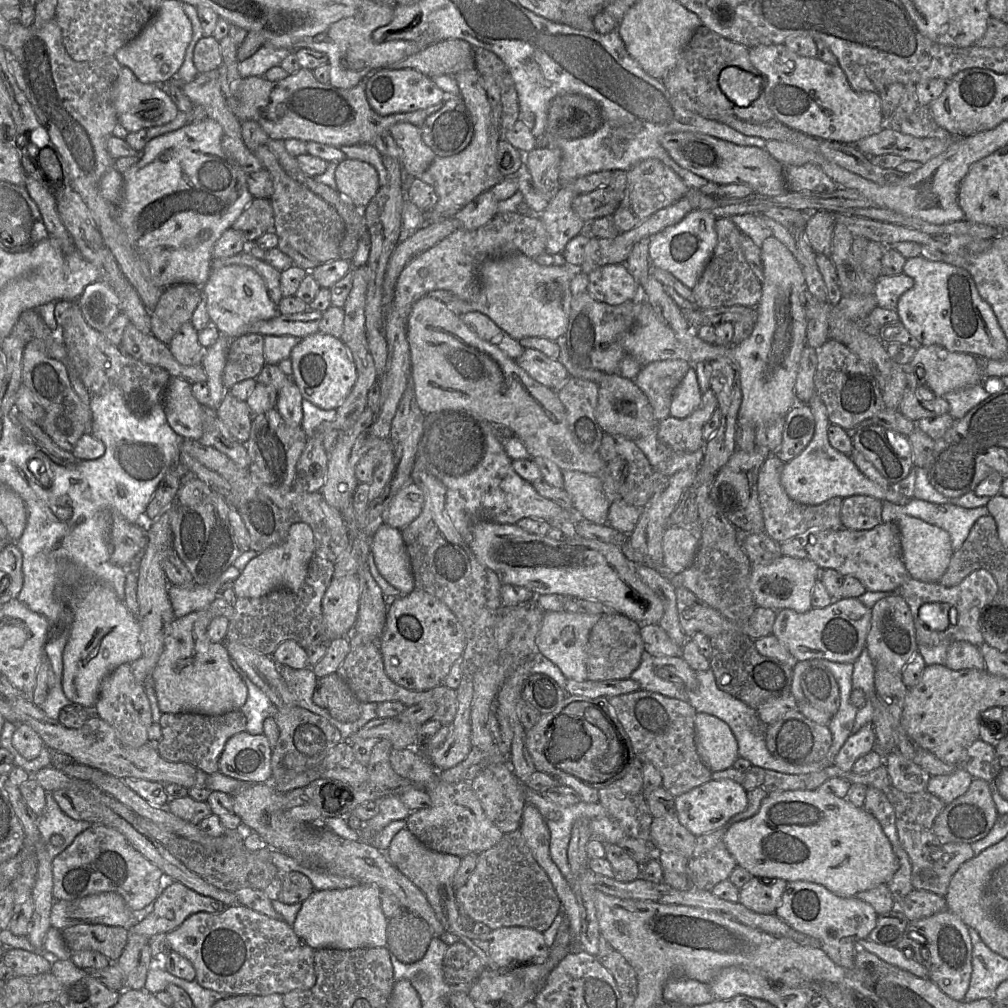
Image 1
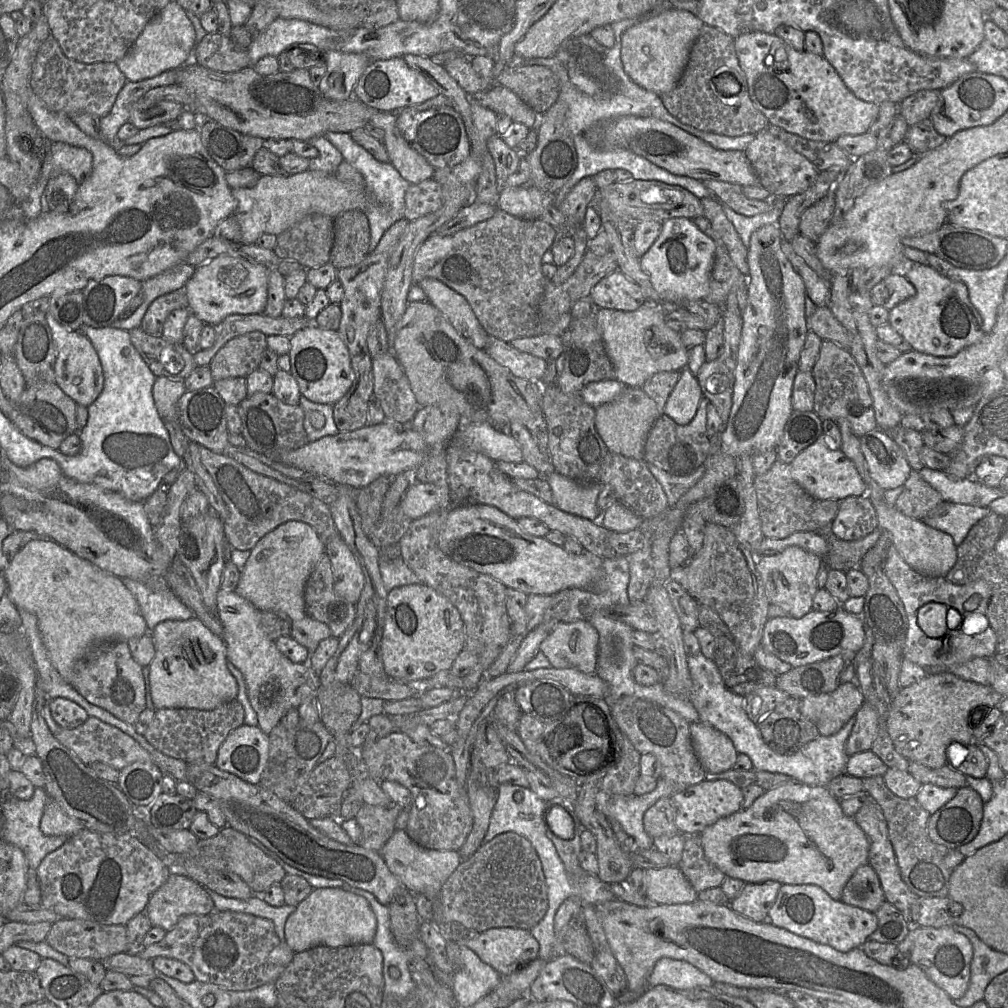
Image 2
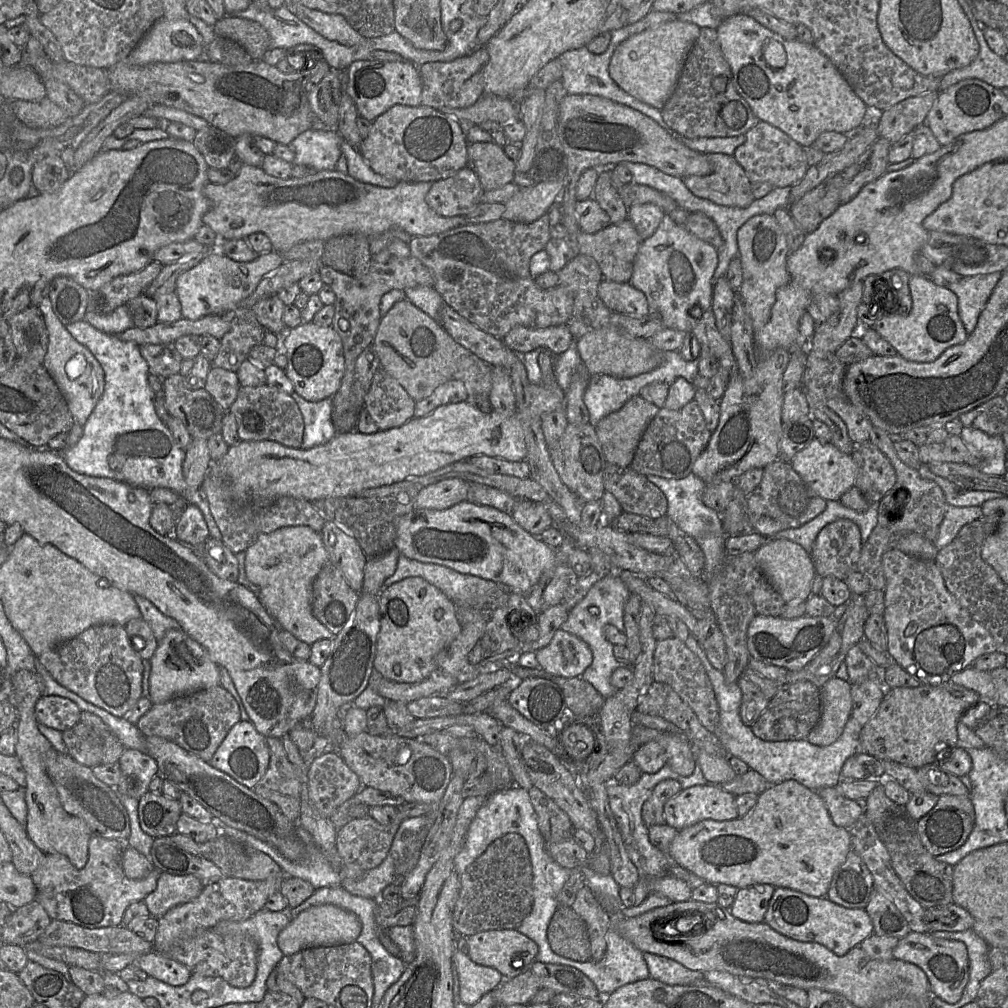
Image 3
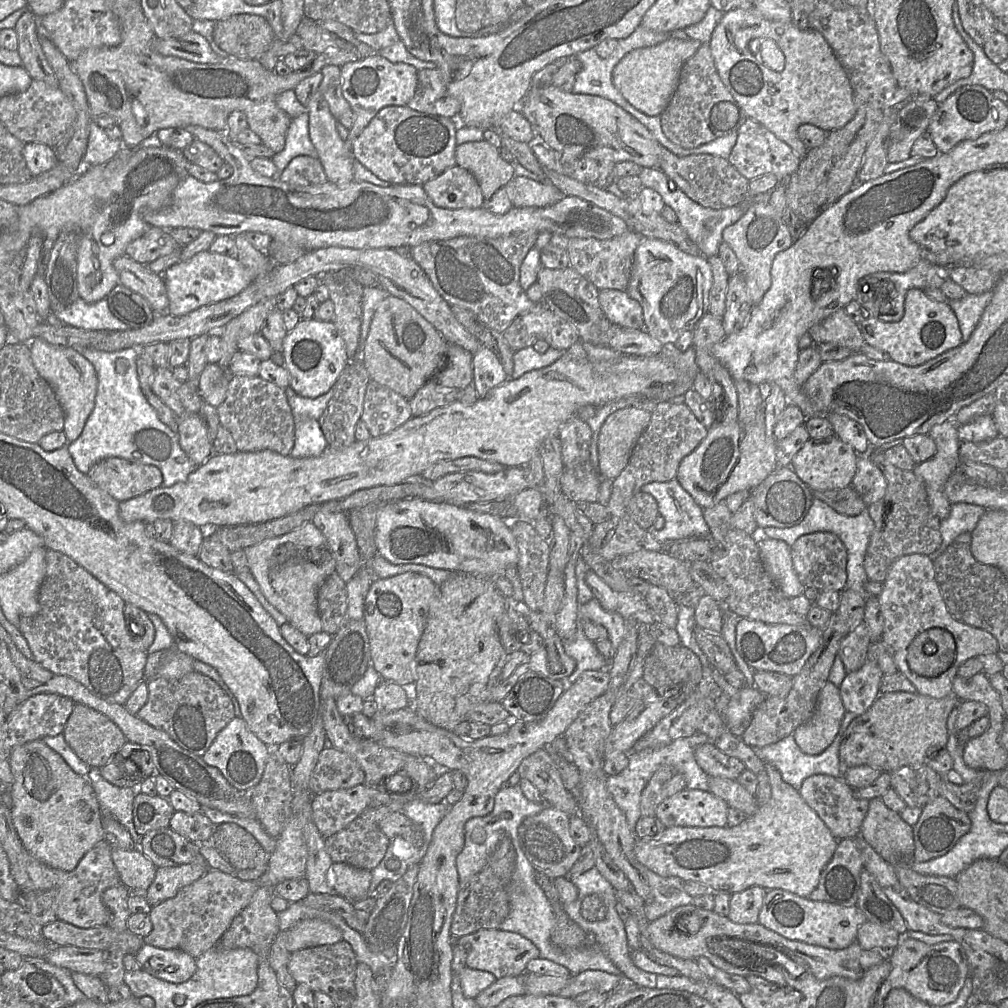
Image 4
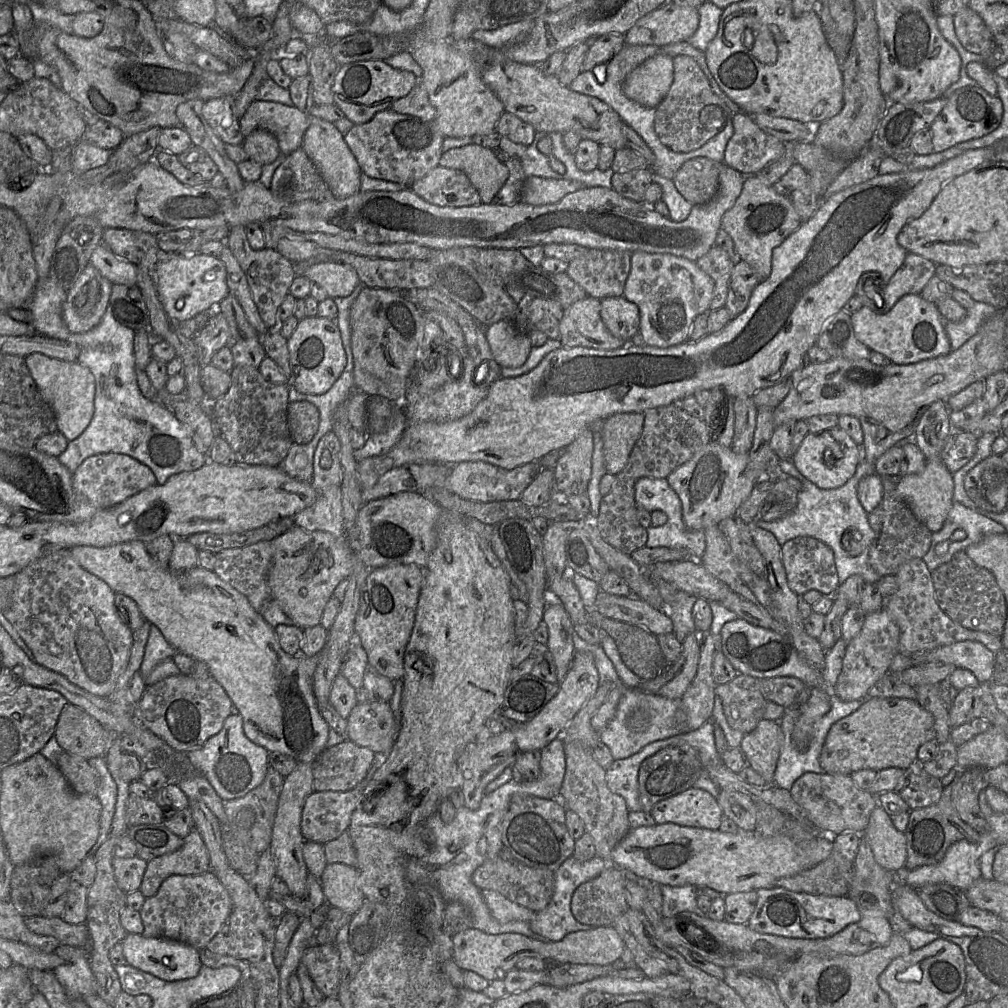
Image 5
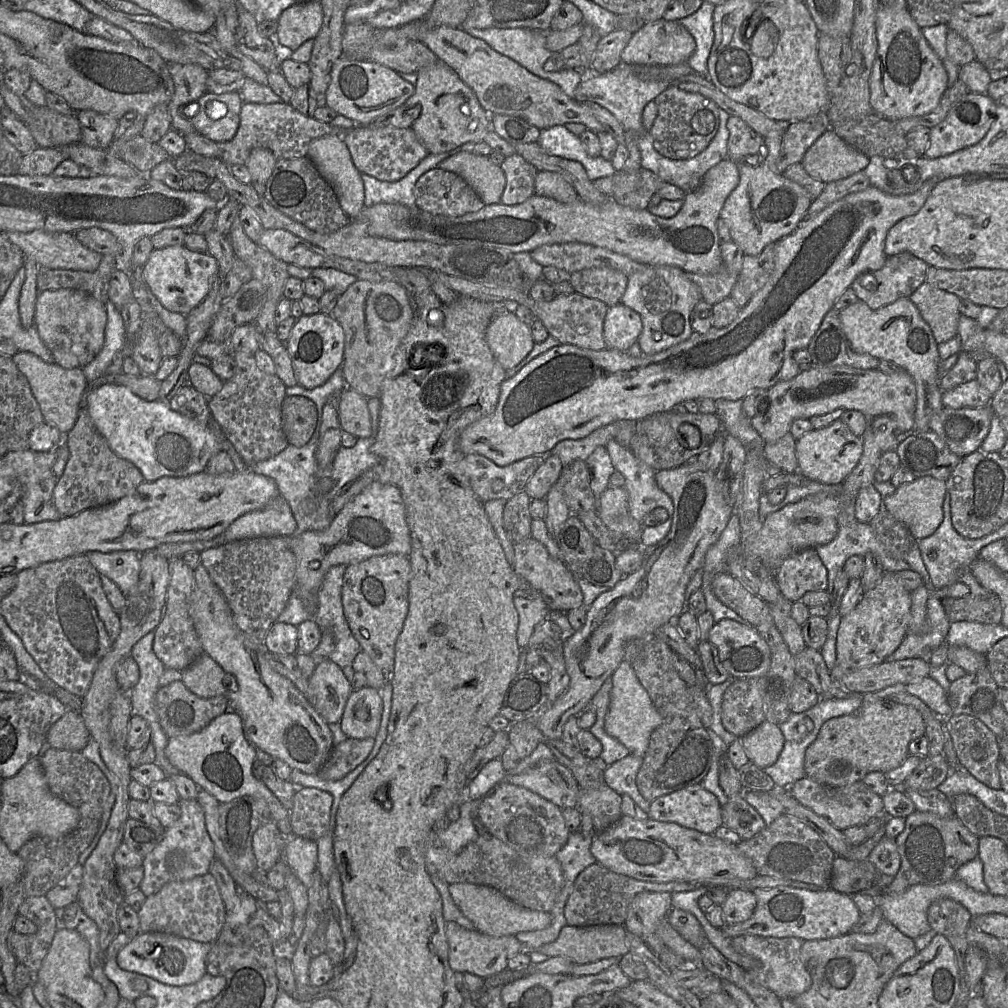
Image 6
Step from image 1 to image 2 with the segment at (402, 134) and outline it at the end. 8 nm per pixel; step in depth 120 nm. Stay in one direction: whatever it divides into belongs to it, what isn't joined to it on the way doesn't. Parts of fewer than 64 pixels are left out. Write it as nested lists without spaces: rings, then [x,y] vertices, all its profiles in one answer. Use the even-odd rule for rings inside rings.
[[[377,112],[371,116],[369,123],[385,132],[383,144],[388,152],[389,163],[410,185],[432,179],[435,169],[403,137],[397,126],[396,114]]]

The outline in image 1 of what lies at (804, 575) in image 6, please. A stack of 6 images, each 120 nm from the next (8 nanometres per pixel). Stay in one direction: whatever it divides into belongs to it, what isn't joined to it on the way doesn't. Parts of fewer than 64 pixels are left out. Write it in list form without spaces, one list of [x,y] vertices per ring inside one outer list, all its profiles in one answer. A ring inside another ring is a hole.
[[[855,495],[843,498],[842,527],[849,530],[870,530],[883,523],[883,501],[871,496]]]

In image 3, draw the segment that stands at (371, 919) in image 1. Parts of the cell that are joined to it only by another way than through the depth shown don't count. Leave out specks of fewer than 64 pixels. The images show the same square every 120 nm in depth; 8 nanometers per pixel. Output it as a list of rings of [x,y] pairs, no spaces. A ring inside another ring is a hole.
[[[331,904],[312,906],[294,917],[279,933],[278,946],[286,956],[315,946],[349,944],[357,940],[361,929],[361,922],[353,912]]]

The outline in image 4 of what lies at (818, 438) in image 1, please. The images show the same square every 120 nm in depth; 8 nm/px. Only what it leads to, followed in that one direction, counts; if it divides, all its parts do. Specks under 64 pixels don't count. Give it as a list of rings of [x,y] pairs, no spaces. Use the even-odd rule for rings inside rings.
[[[836,435],[825,439],[809,438],[793,457],[790,467],[811,490],[840,489],[851,485],[859,456]]]

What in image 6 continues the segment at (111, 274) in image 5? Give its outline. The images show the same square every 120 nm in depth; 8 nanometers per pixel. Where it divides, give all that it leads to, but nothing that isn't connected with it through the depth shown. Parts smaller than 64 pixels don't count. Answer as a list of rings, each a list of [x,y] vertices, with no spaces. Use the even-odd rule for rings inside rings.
[[[2,231],[18,246],[27,257],[35,260],[38,266],[51,269],[71,269],[95,271],[102,254],[82,245],[73,233]]]

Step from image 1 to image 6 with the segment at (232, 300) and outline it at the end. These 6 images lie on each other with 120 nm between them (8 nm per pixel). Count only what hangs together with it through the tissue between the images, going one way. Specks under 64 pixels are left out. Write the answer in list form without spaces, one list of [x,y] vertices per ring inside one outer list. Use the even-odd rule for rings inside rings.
[[[184,245],[168,246],[151,252],[142,275],[152,293],[167,310],[188,315],[207,297],[219,271],[217,260],[208,253],[198,253]]]

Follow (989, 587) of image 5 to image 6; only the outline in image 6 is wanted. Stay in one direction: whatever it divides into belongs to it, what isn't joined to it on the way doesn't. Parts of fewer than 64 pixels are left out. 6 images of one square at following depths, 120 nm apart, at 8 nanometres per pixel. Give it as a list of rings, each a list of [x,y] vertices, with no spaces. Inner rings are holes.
[[[969,567],[958,582],[968,587],[968,594],[960,598],[943,598],[941,601],[950,622],[1001,624],[1003,610],[998,595],[985,589],[971,574]]]

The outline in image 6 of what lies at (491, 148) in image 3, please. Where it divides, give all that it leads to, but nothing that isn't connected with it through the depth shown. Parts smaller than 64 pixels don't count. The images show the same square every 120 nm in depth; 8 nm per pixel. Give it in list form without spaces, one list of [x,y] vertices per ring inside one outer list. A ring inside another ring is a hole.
[[[460,151],[441,161],[438,168],[453,172],[466,181],[485,205],[500,203],[506,177],[488,156]]]

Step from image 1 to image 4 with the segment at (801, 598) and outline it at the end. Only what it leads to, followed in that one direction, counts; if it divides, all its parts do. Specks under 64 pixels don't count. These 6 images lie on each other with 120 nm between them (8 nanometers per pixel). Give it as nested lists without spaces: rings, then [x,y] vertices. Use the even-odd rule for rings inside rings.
[[[768,537],[759,538],[761,538],[760,542],[757,543],[759,555],[768,575],[788,598],[794,598],[796,596],[802,595],[806,587],[799,581],[793,568],[791,546],[783,540],[777,540]]]

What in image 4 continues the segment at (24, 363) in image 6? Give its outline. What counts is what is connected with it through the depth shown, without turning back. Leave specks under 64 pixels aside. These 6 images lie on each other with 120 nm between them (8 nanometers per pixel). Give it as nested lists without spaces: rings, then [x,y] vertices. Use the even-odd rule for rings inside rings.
[[[41,338],[30,343],[31,359],[39,375],[53,388],[64,411],[63,432],[68,443],[76,440],[95,406],[97,394],[97,374],[93,364],[80,352],[79,348],[54,345]]]

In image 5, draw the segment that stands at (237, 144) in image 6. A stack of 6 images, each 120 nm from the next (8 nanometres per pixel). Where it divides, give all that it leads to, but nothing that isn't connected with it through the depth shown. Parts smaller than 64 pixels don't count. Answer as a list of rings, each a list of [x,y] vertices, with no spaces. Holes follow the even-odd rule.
[[[255,100],[240,119],[241,133],[248,136],[255,129],[272,133],[282,154],[288,156],[302,148],[303,137],[313,117],[294,105]]]

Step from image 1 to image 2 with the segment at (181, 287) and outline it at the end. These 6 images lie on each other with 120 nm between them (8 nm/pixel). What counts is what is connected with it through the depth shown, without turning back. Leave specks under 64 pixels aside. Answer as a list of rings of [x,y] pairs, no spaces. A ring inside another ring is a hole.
[[[184,288],[155,299],[147,309],[140,328],[147,334],[160,336],[165,320],[171,312],[178,309],[189,309],[188,298]]]

